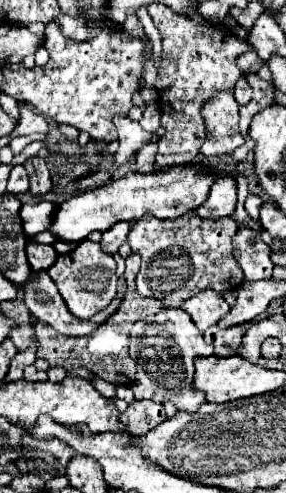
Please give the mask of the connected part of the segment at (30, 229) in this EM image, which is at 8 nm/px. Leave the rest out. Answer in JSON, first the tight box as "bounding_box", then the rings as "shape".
{"bounding_box":[20,201,58,237],"shape":[[[42,201],[36,205],[24,205],[20,215],[24,221],[24,231],[28,237],[48,231],[50,227],[50,217],[54,217],[54,209],[58,209],[58,203],[50,203],[50,201]]]}

